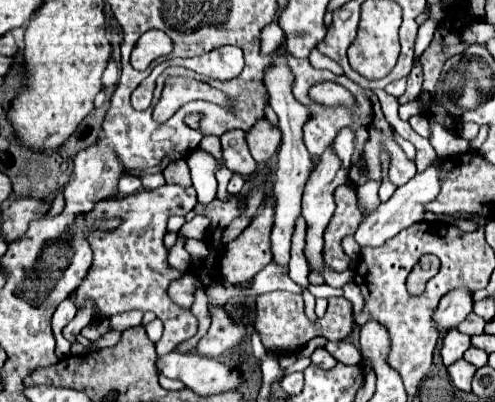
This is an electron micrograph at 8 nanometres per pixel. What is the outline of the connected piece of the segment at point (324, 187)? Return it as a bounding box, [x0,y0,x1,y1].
[303,147,353,287]

